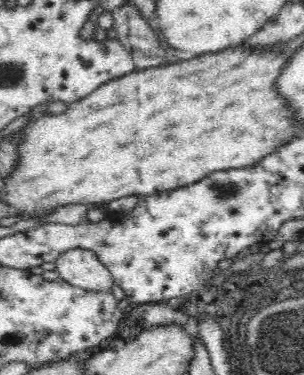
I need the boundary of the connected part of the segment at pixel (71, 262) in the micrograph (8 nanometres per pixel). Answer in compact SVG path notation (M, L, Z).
M70 248L55 260L55 270L67 283L86 291L111 291L115 280L98 256L84 248Z

